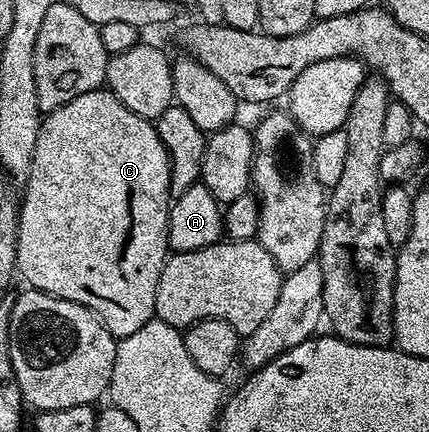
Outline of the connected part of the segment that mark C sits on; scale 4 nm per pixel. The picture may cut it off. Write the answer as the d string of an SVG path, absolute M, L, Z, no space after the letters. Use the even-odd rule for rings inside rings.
M99 88L92 92L84 92L84 96L76 96L76 100L68 100L60 108L49 111L40 124L40 132L36 136L36 152L32 156L30 175L24 183L26 195L21 195L18 212L18 264L17 273L26 277L27 287L43 290L53 298L63 298L81 306L87 306L96 317L108 328L108 332L115 339L121 340L132 336L144 328L154 317L156 304L156 288L160 284L160 272L164 268L170 237L168 224L170 223L170 157L158 135L158 127L153 121L144 116L136 116L132 108L124 108L120 100L109 88Z

